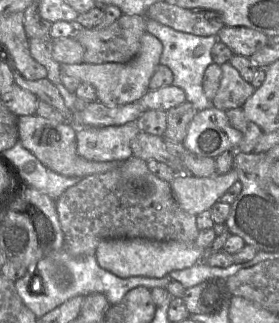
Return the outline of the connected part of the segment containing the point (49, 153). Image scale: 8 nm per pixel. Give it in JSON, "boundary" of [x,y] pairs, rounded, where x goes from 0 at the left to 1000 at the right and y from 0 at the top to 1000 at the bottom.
{"boundary":[[[133,353],[65,359],[68,437],[168,520],[240,545],[301,551],[333,539],[398,529],[441,498],[348,502],[297,489],[276,474],[276,393],[254,378],[211,381]]]}

